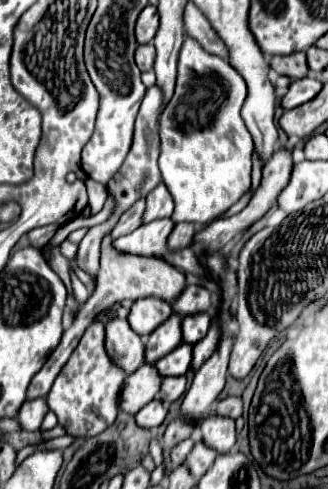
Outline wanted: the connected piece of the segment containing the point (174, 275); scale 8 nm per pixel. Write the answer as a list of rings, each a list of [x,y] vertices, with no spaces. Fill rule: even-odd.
[[[105,236],[103,244],[101,244],[101,270],[97,276],[97,284],[95,290],[91,292],[89,300],[81,306],[81,310],[77,312],[73,324],[69,330],[63,332],[63,338],[57,346],[57,350],[53,350],[53,354],[47,358],[45,366],[33,376],[33,382],[29,384],[29,394],[27,400],[35,400],[35,398],[45,398],[55,376],[59,374],[59,370],[63,368],[63,364],[69,360],[71,352],[77,348],[77,342],[81,338],[81,334],[85,332],[85,328],[95,320],[95,316],[107,308],[111,308],[113,304],[121,302],[121,300],[139,300],[139,298],[147,298],[147,296],[157,296],[165,302],[175,302],[177,296],[181,296],[181,290],[187,286],[187,278],[185,274],[171,266],[165,260],[159,258],[147,258],[147,256],[133,256],[133,254],[121,254],[111,246],[111,238]]]

